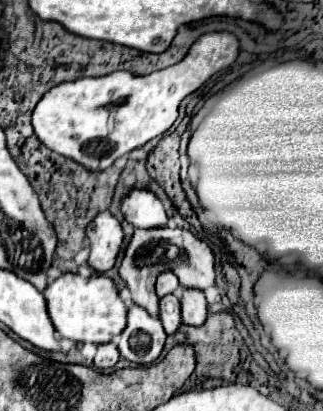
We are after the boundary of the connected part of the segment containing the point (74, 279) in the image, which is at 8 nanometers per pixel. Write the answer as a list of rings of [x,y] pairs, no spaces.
[[[63,273],[61,277],[57,277],[47,285],[43,295],[47,301],[49,317],[55,331],[61,337],[73,339],[77,343],[95,343],[95,345],[109,343],[127,325],[125,303],[119,299],[115,283],[105,275],[95,273],[85,279],[77,273]]]

